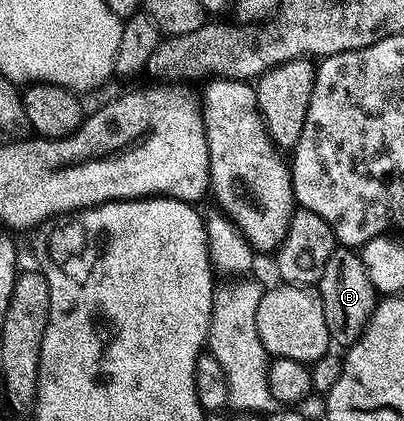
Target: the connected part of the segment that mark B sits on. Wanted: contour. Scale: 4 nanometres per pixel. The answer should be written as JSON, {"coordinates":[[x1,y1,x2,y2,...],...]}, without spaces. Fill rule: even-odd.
{"coordinates":[[335,247,333,254,329,254,329,262,325,262,325,274,321,274,317,291,325,310,325,326,329,326,332,345,357,343,377,303,377,293,363,265,362,255,349,248]]}

